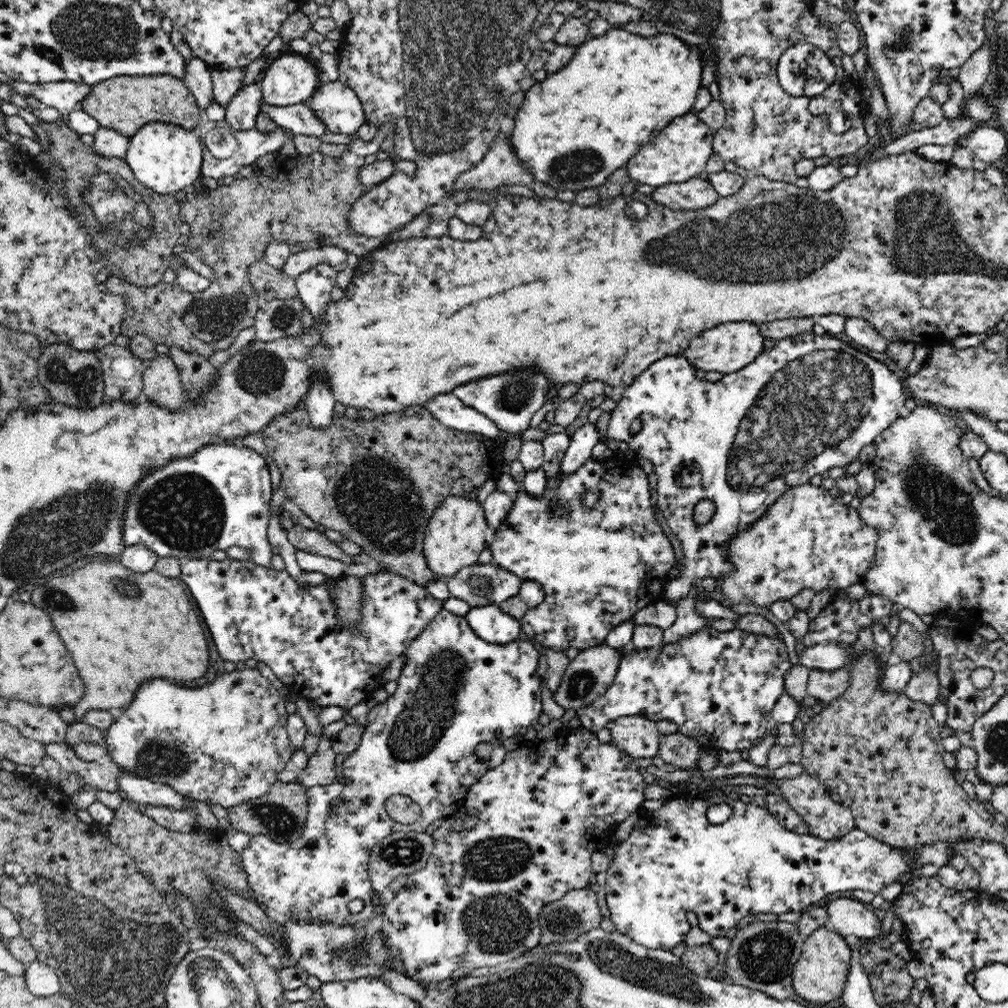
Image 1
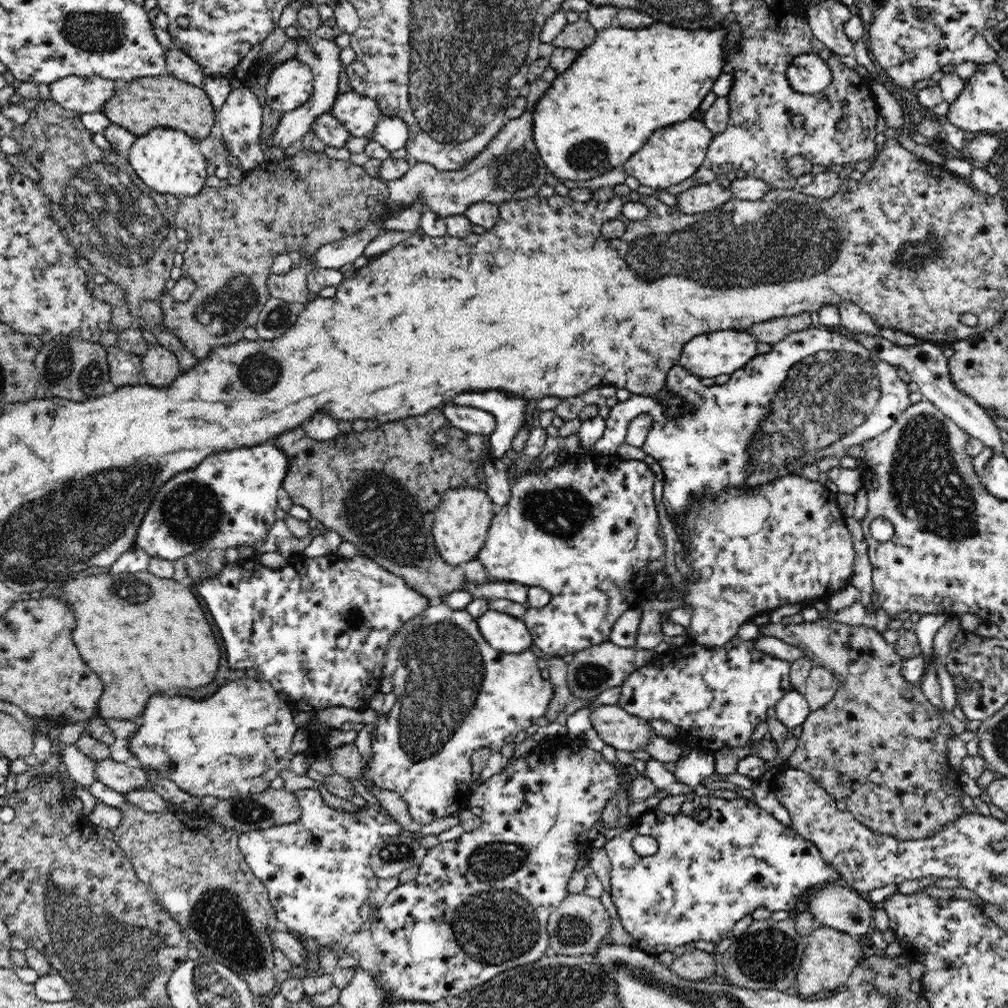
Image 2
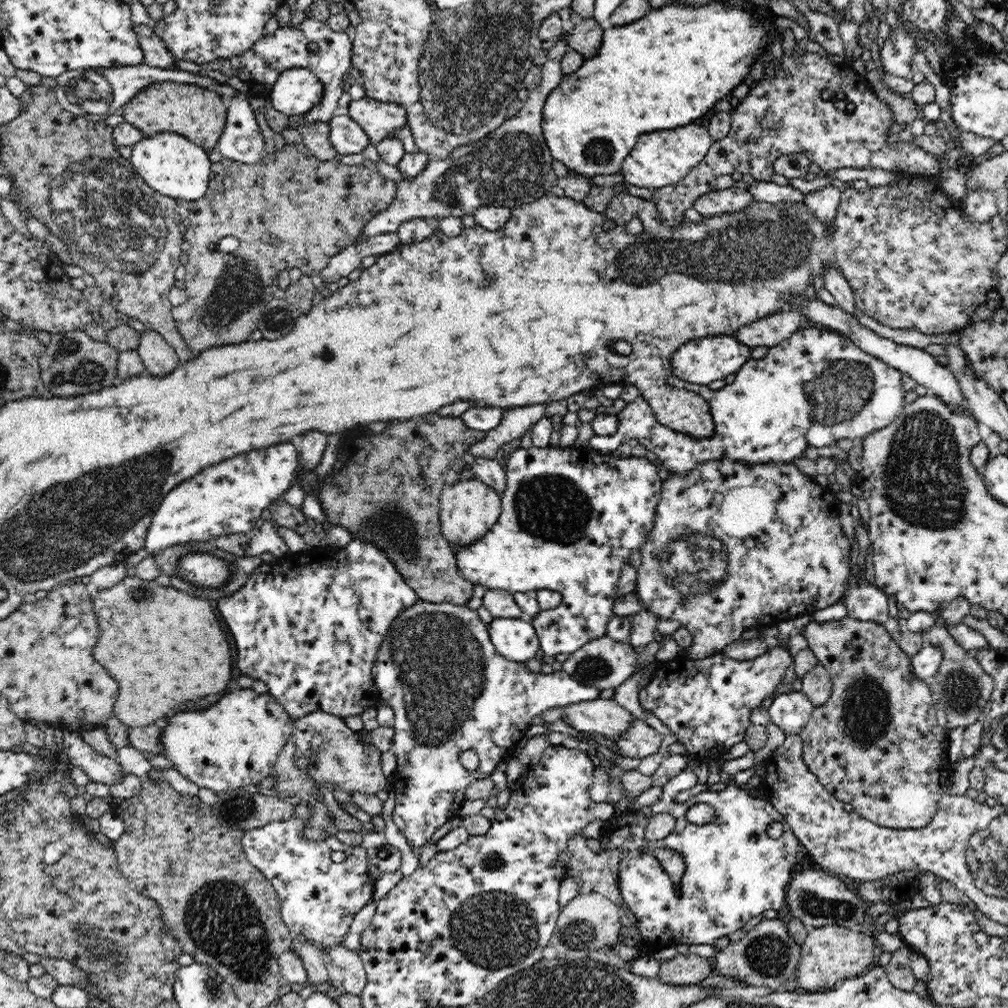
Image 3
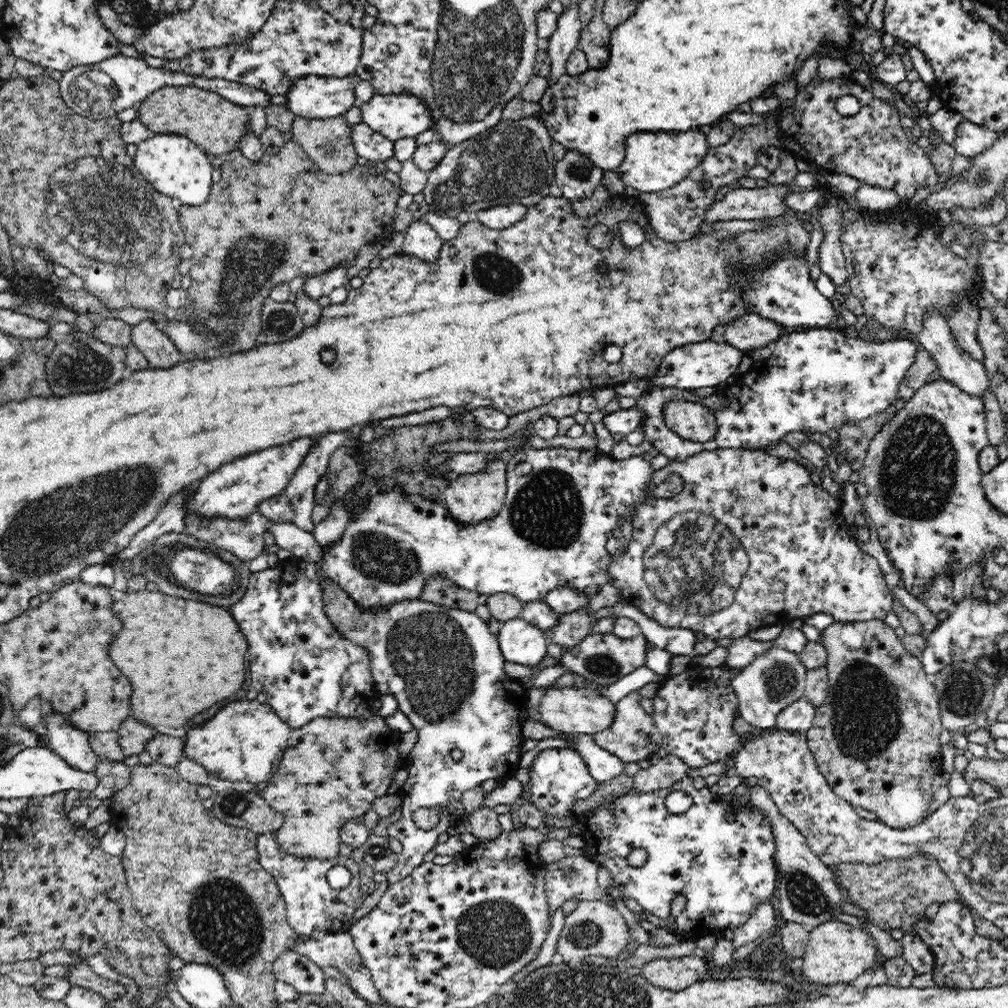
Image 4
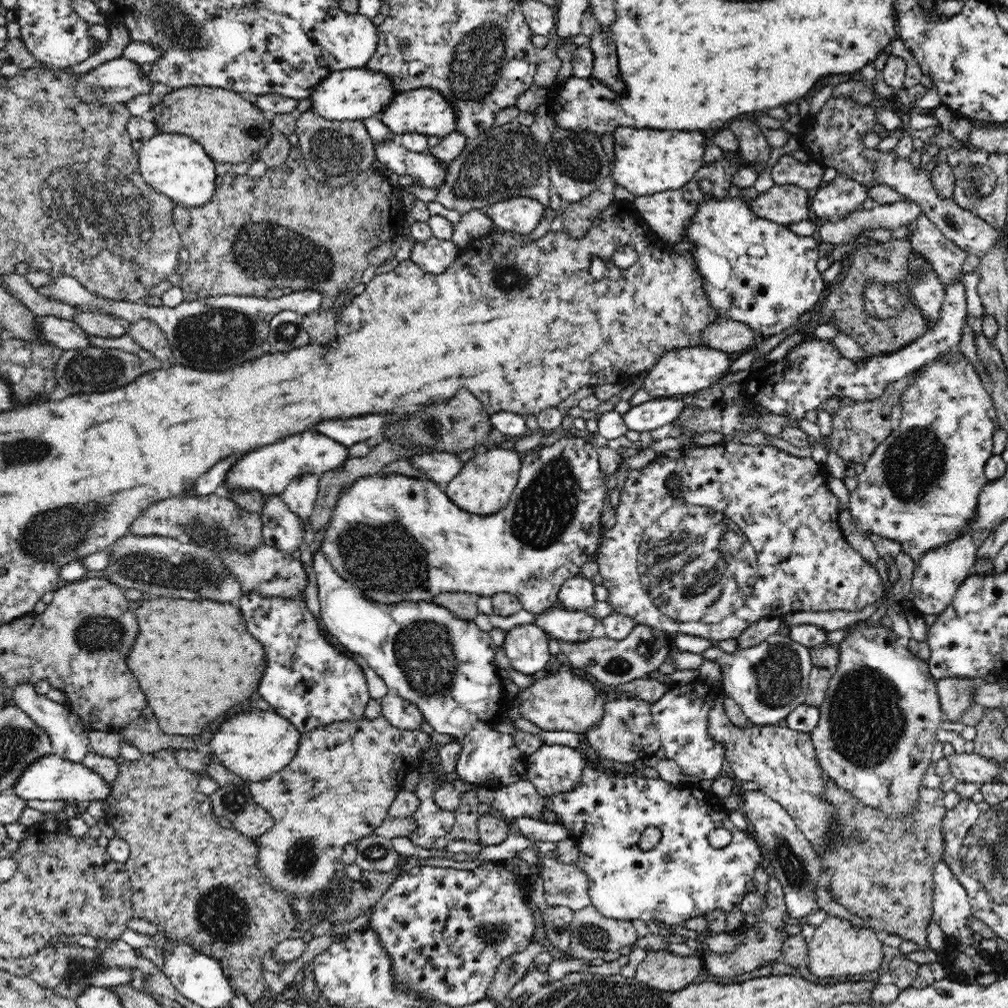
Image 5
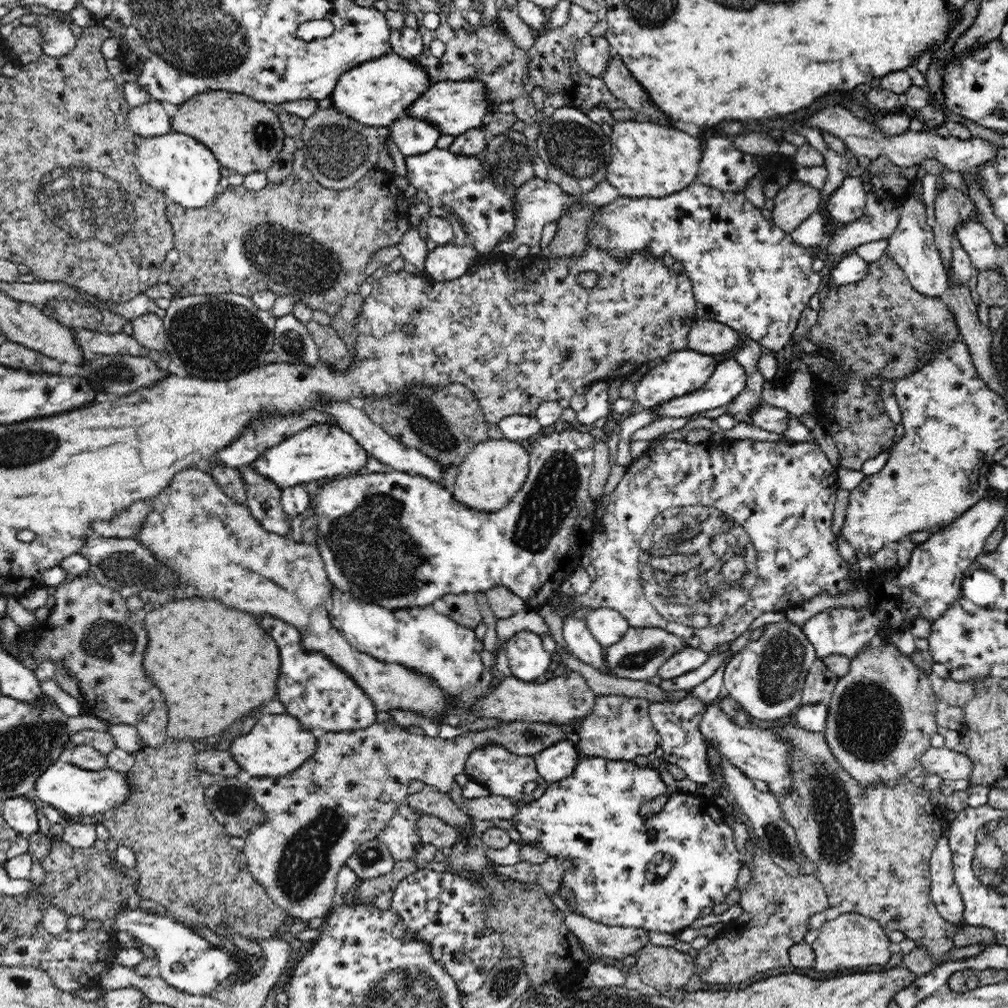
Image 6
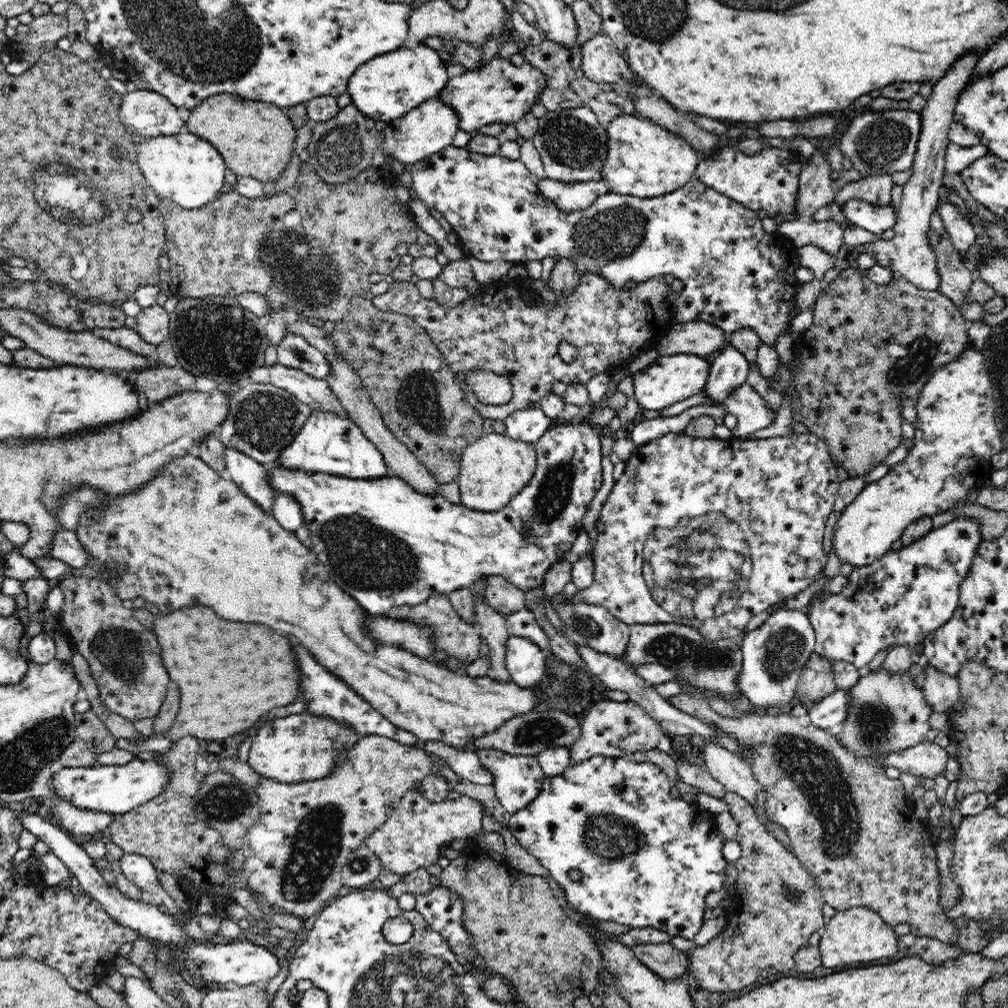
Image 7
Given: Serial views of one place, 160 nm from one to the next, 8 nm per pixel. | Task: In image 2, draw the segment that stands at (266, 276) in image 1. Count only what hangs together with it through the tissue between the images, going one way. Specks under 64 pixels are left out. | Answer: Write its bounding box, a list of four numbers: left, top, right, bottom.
[268,265,310,306]

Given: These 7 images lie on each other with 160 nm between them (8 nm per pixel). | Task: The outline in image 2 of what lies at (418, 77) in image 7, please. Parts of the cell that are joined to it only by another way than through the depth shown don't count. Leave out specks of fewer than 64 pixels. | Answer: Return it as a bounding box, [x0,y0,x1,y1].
[266,58,312,113]

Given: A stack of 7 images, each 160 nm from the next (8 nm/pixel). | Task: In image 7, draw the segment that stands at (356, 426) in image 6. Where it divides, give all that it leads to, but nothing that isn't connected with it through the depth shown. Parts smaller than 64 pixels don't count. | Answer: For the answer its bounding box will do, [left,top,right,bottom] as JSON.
[269,362,348,417]

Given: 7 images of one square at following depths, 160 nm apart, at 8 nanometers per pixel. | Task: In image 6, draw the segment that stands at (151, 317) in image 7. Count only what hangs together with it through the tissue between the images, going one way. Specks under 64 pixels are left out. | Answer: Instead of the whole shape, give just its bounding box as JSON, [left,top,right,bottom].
[132,313,168,353]

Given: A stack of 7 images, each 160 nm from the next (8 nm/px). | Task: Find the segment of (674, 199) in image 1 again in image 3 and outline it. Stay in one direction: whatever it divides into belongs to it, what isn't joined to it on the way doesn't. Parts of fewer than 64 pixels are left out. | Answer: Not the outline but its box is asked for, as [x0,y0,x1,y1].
[693,186,756,217]

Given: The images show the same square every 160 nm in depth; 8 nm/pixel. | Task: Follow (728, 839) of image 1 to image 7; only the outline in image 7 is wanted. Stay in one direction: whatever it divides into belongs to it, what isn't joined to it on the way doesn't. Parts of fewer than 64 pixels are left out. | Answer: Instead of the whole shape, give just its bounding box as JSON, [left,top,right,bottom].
[507,756,728,940]

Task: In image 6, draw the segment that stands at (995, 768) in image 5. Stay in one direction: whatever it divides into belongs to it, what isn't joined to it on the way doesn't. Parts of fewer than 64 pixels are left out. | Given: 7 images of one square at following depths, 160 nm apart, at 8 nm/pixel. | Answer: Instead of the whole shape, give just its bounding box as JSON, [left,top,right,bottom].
[919,746,973,782]

